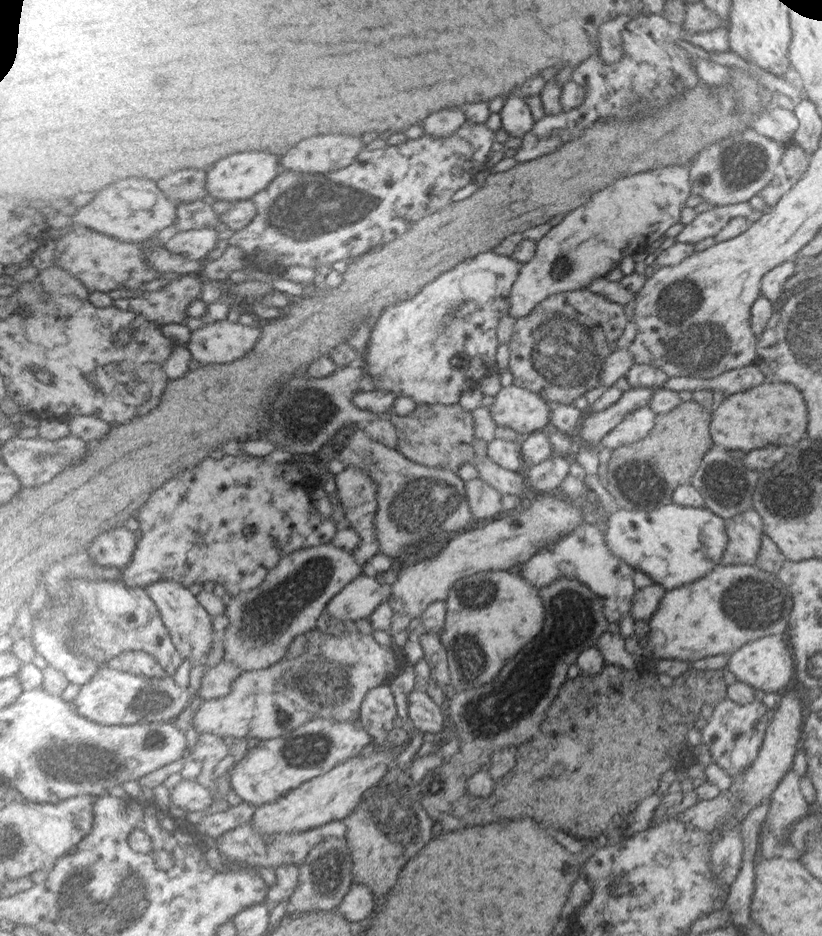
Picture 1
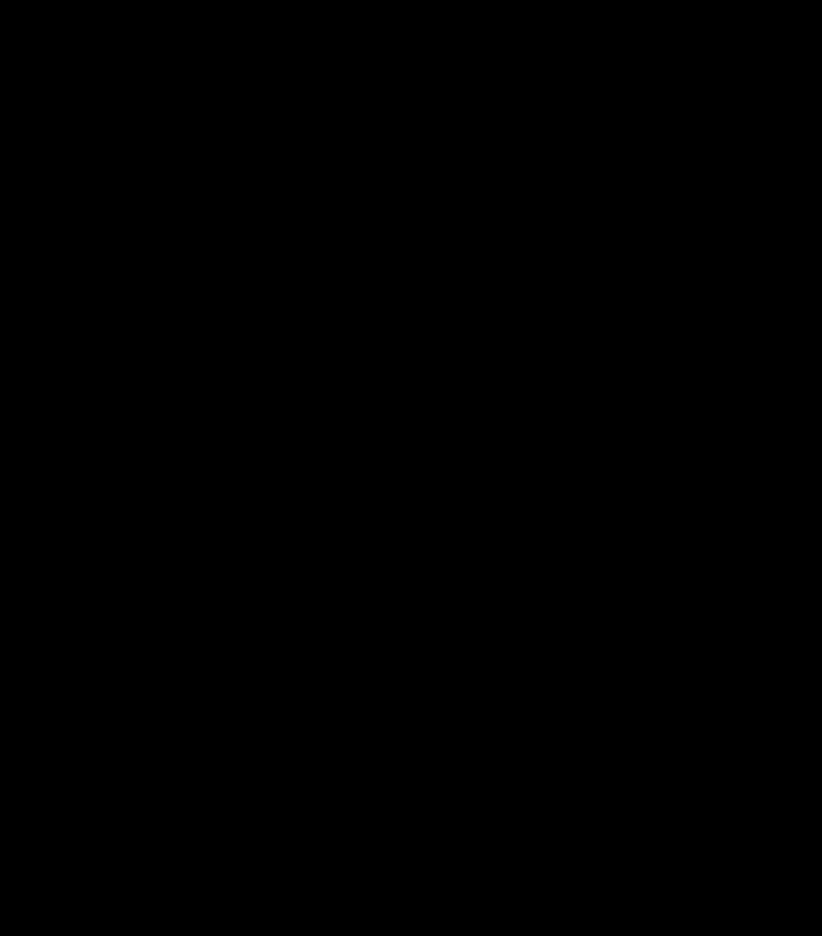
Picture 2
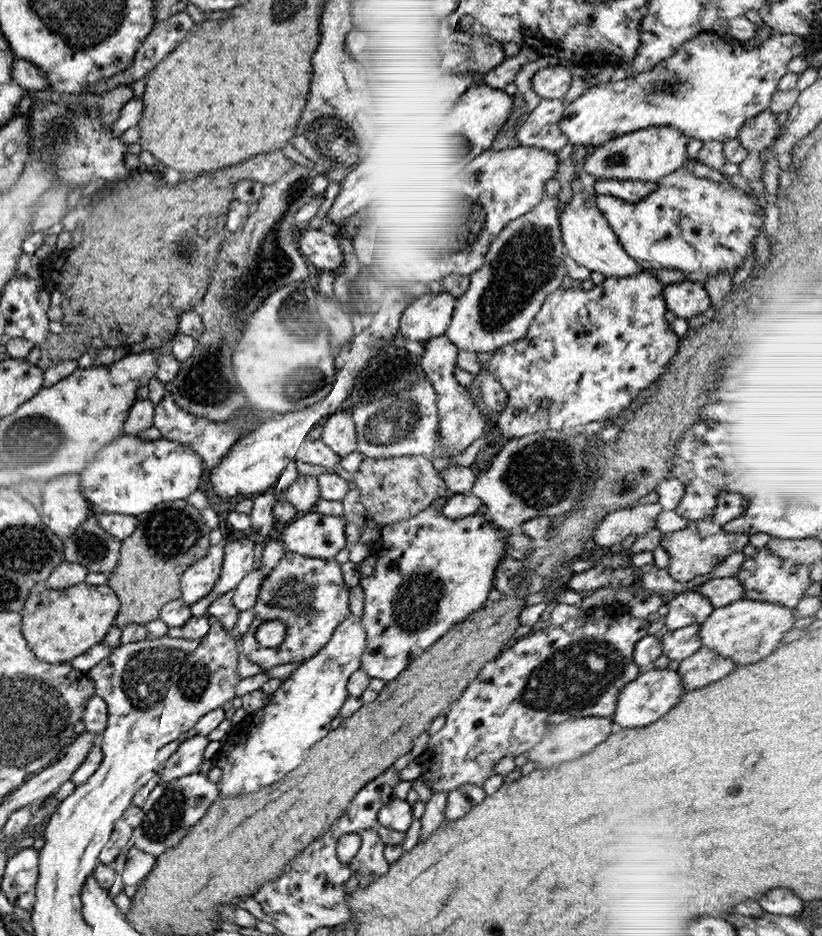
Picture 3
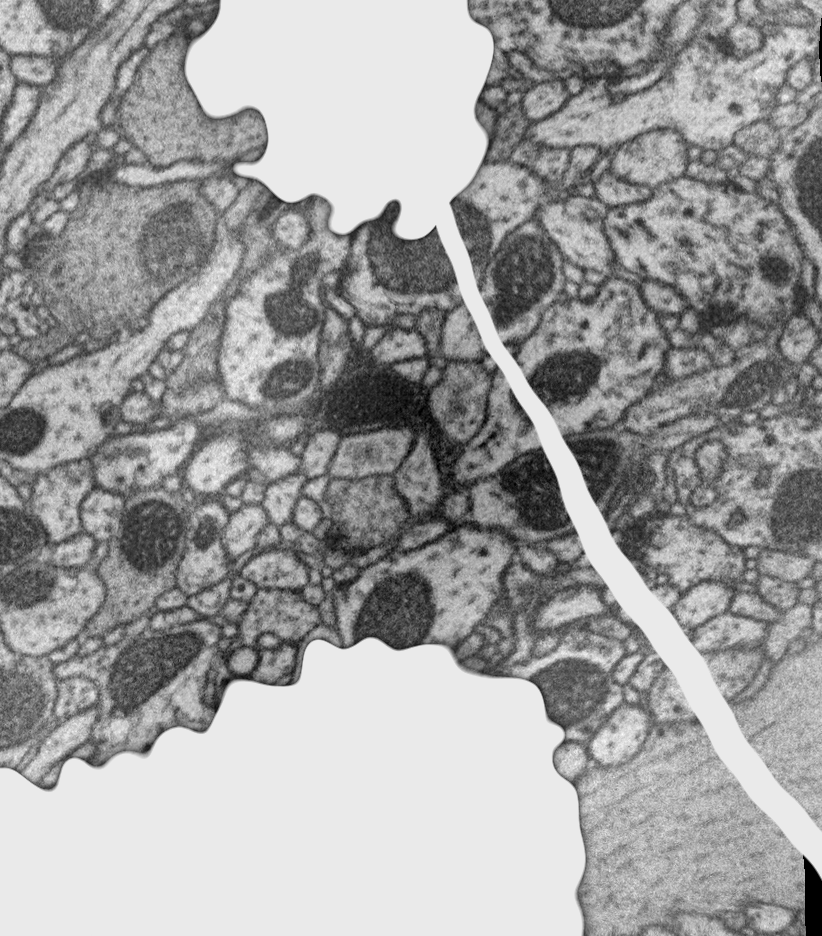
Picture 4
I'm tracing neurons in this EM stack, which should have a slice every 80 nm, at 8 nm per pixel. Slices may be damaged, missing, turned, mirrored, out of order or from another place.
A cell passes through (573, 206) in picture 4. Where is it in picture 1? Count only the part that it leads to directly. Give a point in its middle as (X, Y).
(189, 625)

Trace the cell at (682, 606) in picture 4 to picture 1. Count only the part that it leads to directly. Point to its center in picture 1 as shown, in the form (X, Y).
(195, 244)

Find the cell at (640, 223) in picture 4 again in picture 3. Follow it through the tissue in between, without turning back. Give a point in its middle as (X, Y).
(688, 224)

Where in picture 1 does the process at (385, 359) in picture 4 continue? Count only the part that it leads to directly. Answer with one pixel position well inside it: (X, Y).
(362, 597)

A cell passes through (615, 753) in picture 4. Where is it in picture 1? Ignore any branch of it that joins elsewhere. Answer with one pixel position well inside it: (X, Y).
(240, 175)

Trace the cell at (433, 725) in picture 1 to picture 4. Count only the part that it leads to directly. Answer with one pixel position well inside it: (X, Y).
(289, 229)

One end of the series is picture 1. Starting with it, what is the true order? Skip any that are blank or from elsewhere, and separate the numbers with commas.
1, 3, 4

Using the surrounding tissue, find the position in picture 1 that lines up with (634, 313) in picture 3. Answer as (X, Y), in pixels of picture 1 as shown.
(168, 549)

